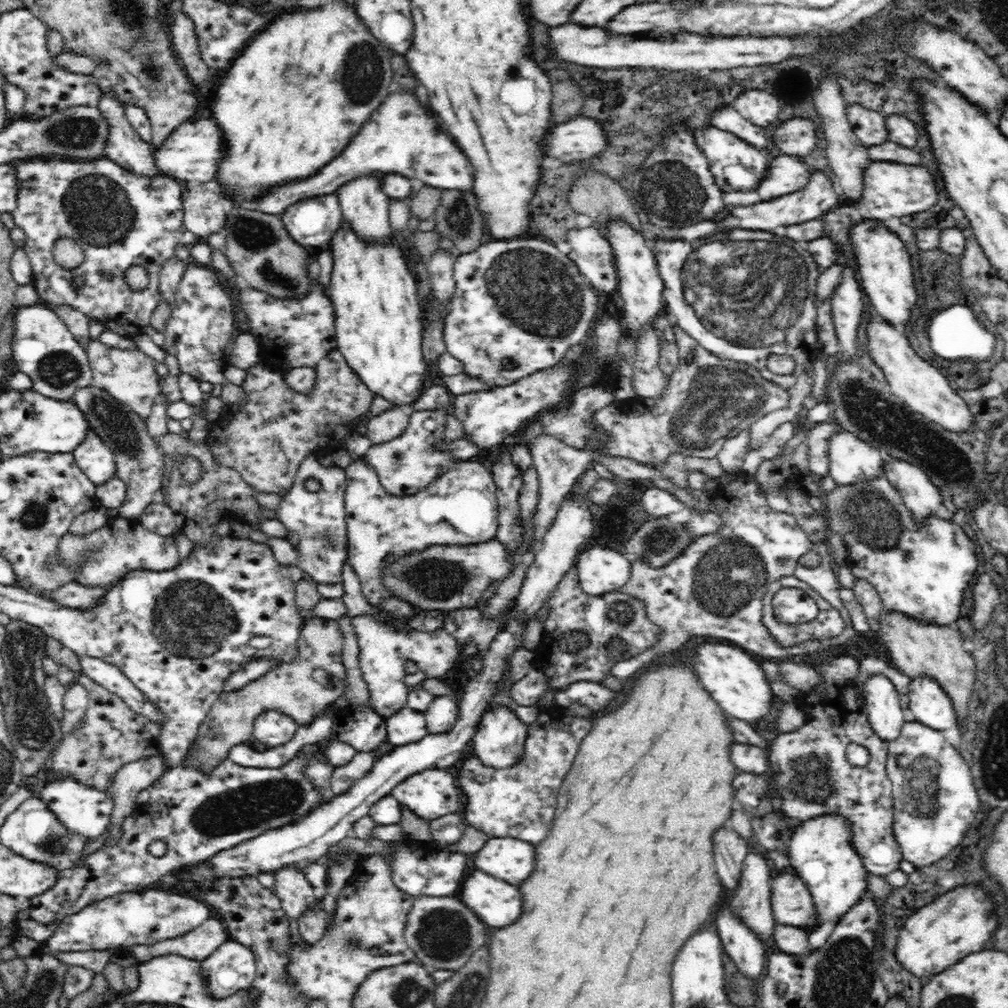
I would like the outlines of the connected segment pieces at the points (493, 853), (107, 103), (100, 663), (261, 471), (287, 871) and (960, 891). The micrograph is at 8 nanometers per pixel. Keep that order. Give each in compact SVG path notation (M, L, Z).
M492 838L482 850L474 853L474 866L500 880L510 880L510 884L520 884L534 872L534 846L514 838Z
M111 94L102 95L99 103L100 111L110 125L105 155L138 176L153 177L162 174L154 158L154 149L136 134L125 118L121 104Z
M79 657L79 663L82 667L82 674L98 685L104 686L109 692L116 694L124 703L134 709L134 712L143 714L152 722L158 723L162 720L156 707L147 702L143 693L122 674L121 669L98 657Z
M333 349L322 361L318 362L317 379L310 394L303 395L294 391L286 384L286 379L275 370L272 365L259 362L246 370L246 380L241 387L244 394L248 394L248 404L232 418L224 418L218 430L218 442L214 438L208 442L212 446L215 461L228 468L236 469L247 485L256 492L278 494L284 498L294 484L298 466L306 456L318 454L324 456L326 450L340 449L347 440L354 438L355 421L371 407L374 393L361 381L361 377L343 360L342 353Z
M298 863L278 868L272 875L274 875L272 892L280 899L287 916L298 919L310 904L316 902L316 896L312 891L314 886L303 874L303 867Z
M962 886L951 890L909 916L898 932L894 957L904 970L926 980L930 974L938 974L964 956L982 950L998 924L998 918L992 912L994 902L982 888Z

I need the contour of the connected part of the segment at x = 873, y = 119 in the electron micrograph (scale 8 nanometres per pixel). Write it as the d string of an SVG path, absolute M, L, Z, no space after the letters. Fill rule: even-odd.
M855 103L846 106L846 116L854 135L865 147L889 142L885 115Z

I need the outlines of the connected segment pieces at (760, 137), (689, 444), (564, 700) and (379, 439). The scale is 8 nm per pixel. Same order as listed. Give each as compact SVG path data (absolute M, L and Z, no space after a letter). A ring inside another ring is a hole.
M733 104L726 105L726 108L718 108L716 112L710 114L712 125L722 131L732 132L735 136L742 138L747 144L752 144L756 148L764 148L771 145L771 139L758 126L750 124L749 120L740 115L734 108ZM768 136L768 138L766 138Z
M678 325L672 326L672 333L678 347L679 364L668 377L668 384L660 396L630 398L608 405L595 414L595 422L605 436L598 447L611 458L628 458L643 465L659 467L670 453L688 456L690 453L686 448L710 448L720 438L733 437L739 433L739 429L747 428L755 420L789 404L789 393L775 382L762 378L754 366L714 356Z
M579 681L554 695L554 706L567 708L571 704L581 704L590 710L602 710L616 700L616 692L602 686L602 683Z
M402 408L384 410L378 416L372 416L366 423L365 436L373 443L382 444L394 440L406 430L410 419L410 412Z

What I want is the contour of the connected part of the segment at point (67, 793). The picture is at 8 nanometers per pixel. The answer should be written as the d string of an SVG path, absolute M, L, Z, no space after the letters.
M72 777L46 784L39 798L48 805L48 808L70 833L81 834L81 837L88 842L96 841L105 834L109 826L109 818L112 814L112 797L106 791L86 786Z

